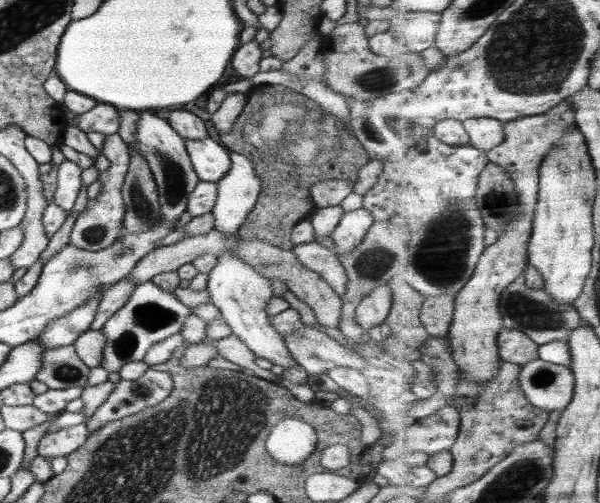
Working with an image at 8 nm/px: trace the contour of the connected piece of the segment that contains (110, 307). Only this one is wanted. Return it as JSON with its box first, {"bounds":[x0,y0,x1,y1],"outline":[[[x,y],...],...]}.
{"bounds":[89,278,136,332],"outline":[[[125,278],[121,281],[114,282],[114,285],[110,285],[105,289],[89,331],[95,332],[101,330],[107,320],[129,301],[135,288],[136,283],[129,278]]]}

